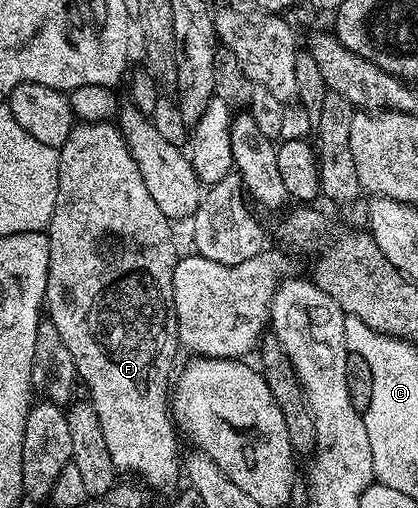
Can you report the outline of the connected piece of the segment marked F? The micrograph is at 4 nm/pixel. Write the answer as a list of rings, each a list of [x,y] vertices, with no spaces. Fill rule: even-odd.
[[[82,121],[74,124],[67,143],[63,143],[59,150],[59,195],[55,195],[55,211],[51,215],[51,223],[47,230],[49,239],[49,274],[45,288],[47,317],[59,331],[63,339],[63,347],[71,351],[71,359],[77,368],[78,378],[89,388],[87,397],[99,417],[104,442],[107,443],[116,472],[140,479],[150,490],[165,489],[168,485],[175,484],[177,480],[181,481],[183,477],[182,458],[179,455],[177,457],[178,432],[171,418],[170,405],[173,360],[176,359],[177,353],[179,354],[177,316],[173,306],[173,269],[177,266],[179,252],[177,253],[177,245],[173,242],[172,228],[174,229],[174,226],[169,218],[163,215],[163,211],[159,211],[155,199],[151,199],[147,191],[147,183],[143,183],[143,175],[139,175],[139,167],[133,156],[129,154],[129,148],[120,128],[113,121]]]

